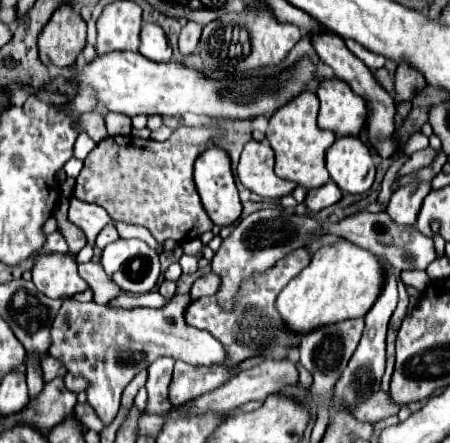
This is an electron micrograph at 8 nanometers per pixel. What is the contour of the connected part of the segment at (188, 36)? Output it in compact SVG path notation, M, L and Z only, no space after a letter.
M187 22L183 26L183 30L179 34L179 50L183 54L195 52L195 46L197 46L197 42L201 38L202 30L203 24L199 24L199 22Z

